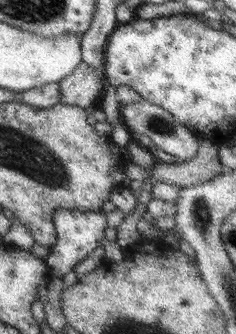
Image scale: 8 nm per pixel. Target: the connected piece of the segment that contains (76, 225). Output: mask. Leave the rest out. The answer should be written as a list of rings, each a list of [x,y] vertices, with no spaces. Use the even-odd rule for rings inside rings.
[[[66,209],[54,211],[53,223],[56,231],[55,243],[50,248],[45,262],[48,264],[49,276],[63,278],[65,273],[74,271],[75,265],[93,253],[105,237],[106,216],[104,212],[76,212]]]

